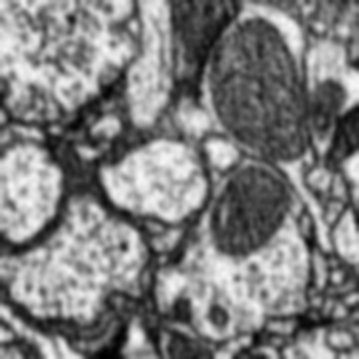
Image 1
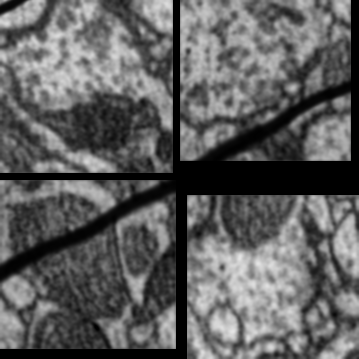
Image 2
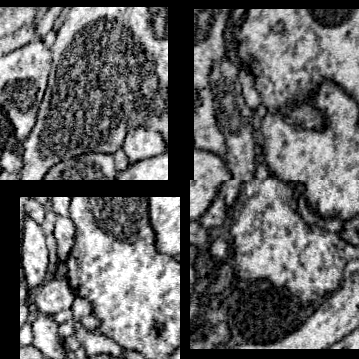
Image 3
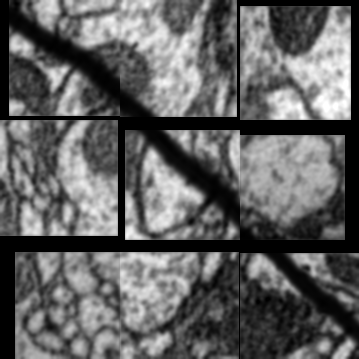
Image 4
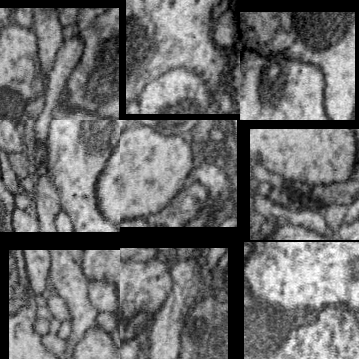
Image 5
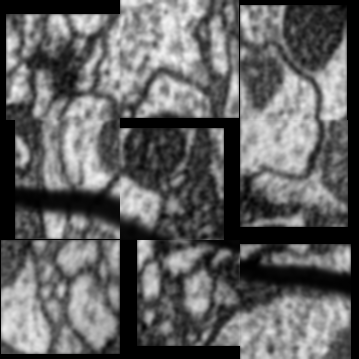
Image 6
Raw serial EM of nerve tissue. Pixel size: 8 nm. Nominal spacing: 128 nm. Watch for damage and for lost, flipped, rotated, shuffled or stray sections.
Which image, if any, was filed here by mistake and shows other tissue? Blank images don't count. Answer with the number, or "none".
none

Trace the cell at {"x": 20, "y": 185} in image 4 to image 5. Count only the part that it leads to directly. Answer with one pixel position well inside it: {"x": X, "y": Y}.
{"x": 10, "y": 182}

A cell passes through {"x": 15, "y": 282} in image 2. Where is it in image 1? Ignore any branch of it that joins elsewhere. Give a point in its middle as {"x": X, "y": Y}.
{"x": 221, "y": 154}

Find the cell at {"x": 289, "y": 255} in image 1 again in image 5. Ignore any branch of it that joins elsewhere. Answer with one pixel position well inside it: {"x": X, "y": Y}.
{"x": 82, "y": 131}

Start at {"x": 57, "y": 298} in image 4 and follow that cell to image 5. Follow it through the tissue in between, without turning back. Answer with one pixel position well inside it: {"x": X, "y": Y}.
{"x": 57, "y": 307}

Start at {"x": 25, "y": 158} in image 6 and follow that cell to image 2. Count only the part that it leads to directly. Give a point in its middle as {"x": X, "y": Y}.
{"x": 140, "y": 334}

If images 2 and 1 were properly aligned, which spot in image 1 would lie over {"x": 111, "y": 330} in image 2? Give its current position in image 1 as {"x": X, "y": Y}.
{"x": 300, "y": 169}

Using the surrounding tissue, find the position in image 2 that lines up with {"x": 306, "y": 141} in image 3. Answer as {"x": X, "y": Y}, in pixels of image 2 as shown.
{"x": 233, "y": 128}

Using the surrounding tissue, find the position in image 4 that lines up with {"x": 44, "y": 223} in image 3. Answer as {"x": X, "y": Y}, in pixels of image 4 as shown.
{"x": 37, "y": 201}

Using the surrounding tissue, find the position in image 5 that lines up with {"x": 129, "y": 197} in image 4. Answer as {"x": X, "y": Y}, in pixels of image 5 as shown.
{"x": 110, "y": 187}

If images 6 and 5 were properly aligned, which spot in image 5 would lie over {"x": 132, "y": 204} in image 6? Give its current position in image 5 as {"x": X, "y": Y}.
{"x": 152, "y": 155}

